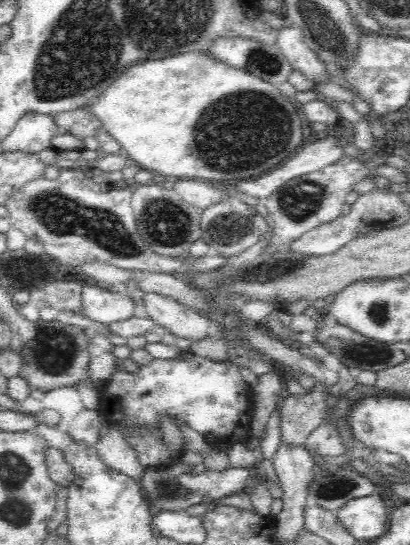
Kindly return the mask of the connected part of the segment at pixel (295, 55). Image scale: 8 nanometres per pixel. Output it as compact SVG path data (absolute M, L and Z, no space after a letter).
M284 25L279 29L275 44L290 62L292 69L301 71L313 83L328 82L325 63L310 49L298 26Z

